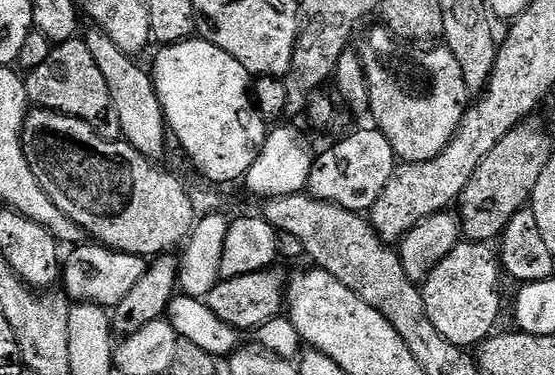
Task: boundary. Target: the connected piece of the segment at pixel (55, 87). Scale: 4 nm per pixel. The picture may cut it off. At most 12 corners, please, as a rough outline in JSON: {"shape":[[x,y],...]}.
{"shape":[[84,39],[24,74],[30,102],[122,140],[111,87]]}

